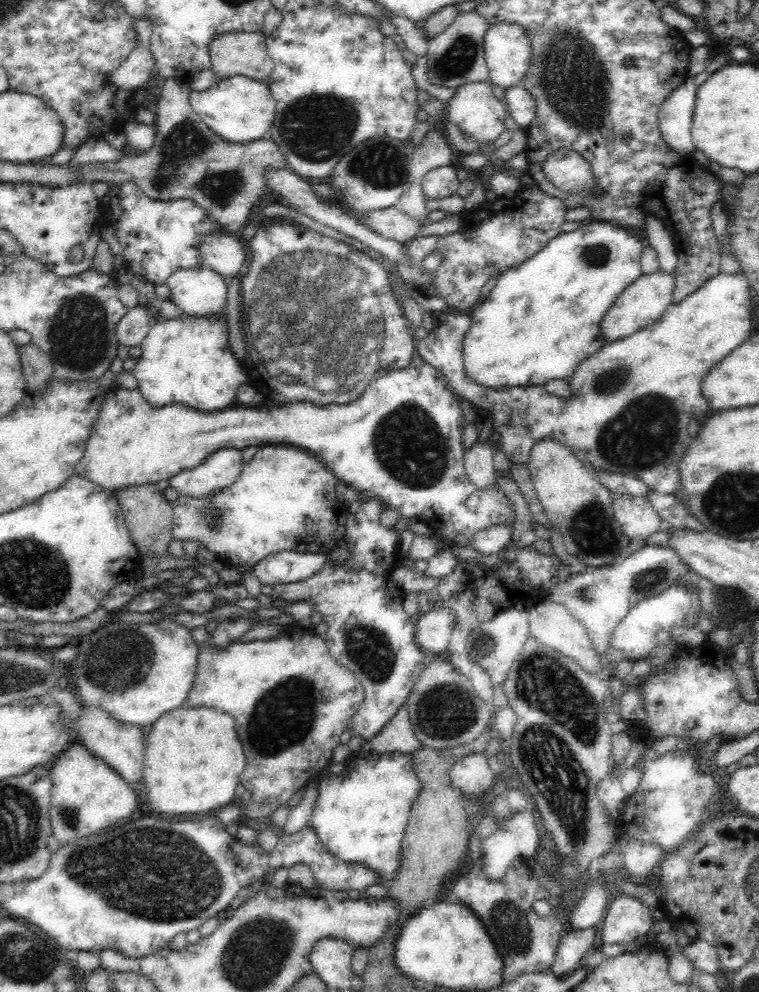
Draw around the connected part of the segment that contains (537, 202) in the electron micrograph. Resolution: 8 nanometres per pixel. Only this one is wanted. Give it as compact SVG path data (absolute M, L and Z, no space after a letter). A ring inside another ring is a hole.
M535 182L532 186L528 186L528 188L522 185L513 198L498 197L496 202L484 201L478 211L462 212L462 222L458 232L444 236L424 234L422 237L417 236L411 241L406 241L405 253L407 254L407 258L409 258L409 263L405 265L397 264L395 272L399 272L398 276L401 276L403 280L414 282L416 288L428 294L429 292L425 290L425 285L428 282L435 282L433 286L437 288L435 294L438 297L444 298L448 305L454 306L458 310L468 310L474 304L478 304L480 289L488 282L496 270L500 274L503 270L515 267L521 262L528 260L528 258L532 258L552 238L562 232L562 225L567 221L566 213L568 209L571 208L565 202L544 193L544 190L540 190L540 187ZM430 253L440 253L440 266L433 273L427 275L424 273L422 275L420 273L420 262Z

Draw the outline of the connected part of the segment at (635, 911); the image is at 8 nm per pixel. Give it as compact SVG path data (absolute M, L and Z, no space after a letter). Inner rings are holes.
M638 896L613 897L604 915L604 945L626 944L644 936L655 921L652 909Z

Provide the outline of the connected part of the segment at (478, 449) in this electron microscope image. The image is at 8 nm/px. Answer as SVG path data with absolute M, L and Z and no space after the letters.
M479 442L464 453L464 467L468 472L468 479L472 484L484 490L486 486L496 485L495 469L493 468L492 444L488 442Z

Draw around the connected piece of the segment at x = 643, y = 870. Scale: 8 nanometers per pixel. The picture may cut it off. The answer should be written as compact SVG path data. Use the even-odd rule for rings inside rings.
M636 841L624 843L621 846L621 855L625 864L623 870L630 880L648 877L666 856L658 845L640 844Z

